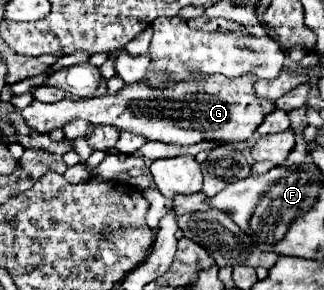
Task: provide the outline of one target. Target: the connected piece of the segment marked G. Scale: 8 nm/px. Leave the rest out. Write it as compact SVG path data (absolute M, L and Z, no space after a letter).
M252 74L242 78L226 78L226 76L208 76L206 80L190 80L172 84L170 88L148 88L142 82L124 86L116 96L100 96L88 100L60 100L54 104L42 104L34 100L20 114L24 122L36 130L38 134L48 134L54 128L62 128L66 122L80 118L90 124L108 124L118 130L126 130L132 134L140 134L146 140L158 140L178 146L198 144L202 140L218 140L224 144L236 144L248 140L254 130L262 124L264 116L272 112L276 106L270 100L254 96Z

